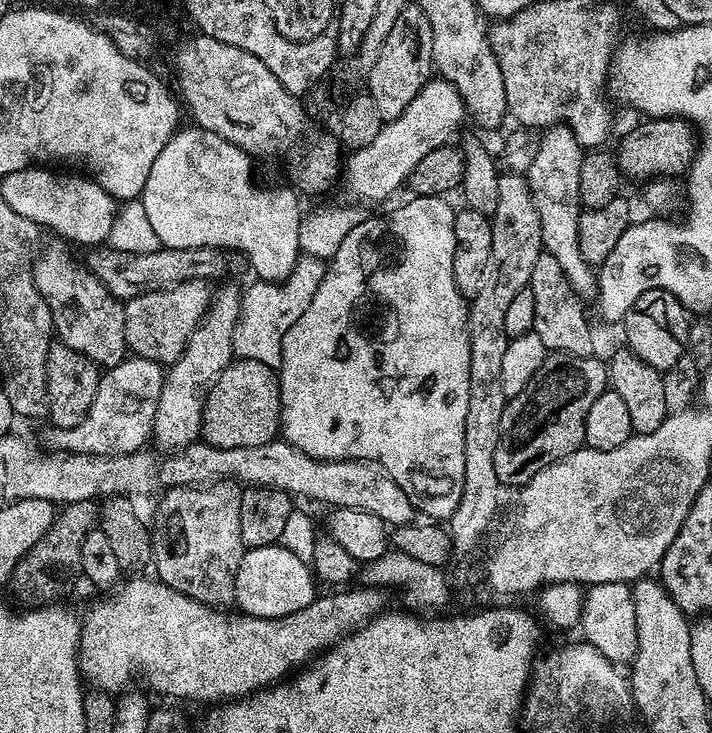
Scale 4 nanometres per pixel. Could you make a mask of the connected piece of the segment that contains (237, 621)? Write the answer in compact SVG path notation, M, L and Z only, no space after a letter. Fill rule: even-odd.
M151 579L128 580L124 585L121 583L113 596L94 601L92 609L83 613L78 671L87 683L88 680L92 683L89 685L93 689L120 694L116 692L122 691L131 682L132 672L137 672L154 691L177 696L180 700L220 702L225 698L251 696L253 692L283 681L293 670L307 665L313 657L331 648L349 632L379 617L386 608L384 596L379 592L381 589L365 586L366 588L336 590L333 591L336 592L333 596L317 595L302 610L285 616L227 616L227 611L200 604L183 592L175 592L173 588L161 584L159 579Z

